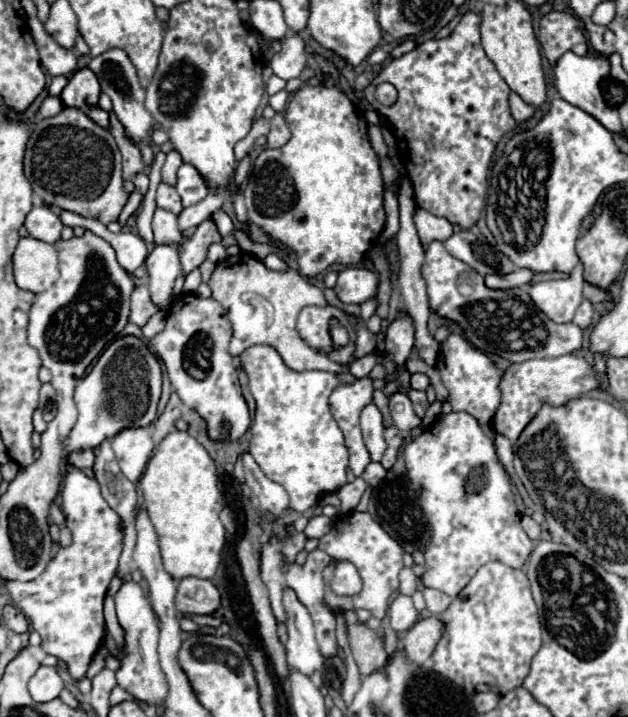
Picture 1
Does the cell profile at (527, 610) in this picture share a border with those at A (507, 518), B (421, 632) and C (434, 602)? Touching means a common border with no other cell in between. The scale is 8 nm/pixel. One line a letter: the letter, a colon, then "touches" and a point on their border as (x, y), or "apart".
A: touches (480, 567)
B: touches (440, 635)
C: touches (447, 608)

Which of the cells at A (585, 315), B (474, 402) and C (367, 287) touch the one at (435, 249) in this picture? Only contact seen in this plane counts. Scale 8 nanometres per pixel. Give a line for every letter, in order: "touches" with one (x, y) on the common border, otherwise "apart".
A: touches (578, 326)
B: touches (474, 345)
C: apart

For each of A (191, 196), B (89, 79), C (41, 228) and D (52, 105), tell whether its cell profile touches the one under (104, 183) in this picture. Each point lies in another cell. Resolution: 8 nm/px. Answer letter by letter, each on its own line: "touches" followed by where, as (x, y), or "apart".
A: apart
B: touches (77, 109)
C: touches (50, 206)
D: touches (52, 115)

